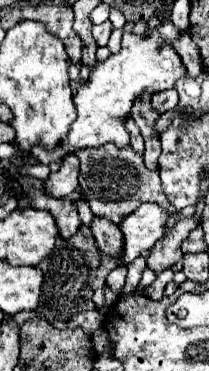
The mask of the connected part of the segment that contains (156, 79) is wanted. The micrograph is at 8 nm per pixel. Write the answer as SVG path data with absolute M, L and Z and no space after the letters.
M172 22L158 24L150 36L138 36L126 32L122 38L122 50L112 54L106 62L98 62L92 70L88 82L76 90L74 102L78 110L78 118L72 124L68 140L48 156L48 152L32 152L42 164L50 164L52 160L64 158L68 152L84 148L84 146L100 146L100 144L114 144L116 148L126 148L130 144L128 130L124 122L130 118L134 102L142 96L142 92L160 92L162 88L174 88L176 80L186 76L186 66L182 64L180 54L174 50L174 42L180 38L180 30Z

